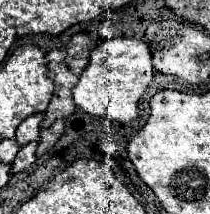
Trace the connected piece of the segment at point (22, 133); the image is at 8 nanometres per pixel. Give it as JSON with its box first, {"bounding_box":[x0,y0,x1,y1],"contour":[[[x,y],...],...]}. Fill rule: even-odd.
{"bounding_box":[16,114,44,146],"contour":[[[34,114],[34,116],[28,116],[24,122],[20,122],[20,126],[16,130],[18,146],[26,146],[28,142],[36,142],[38,140],[42,118],[44,118],[44,114]]]}

